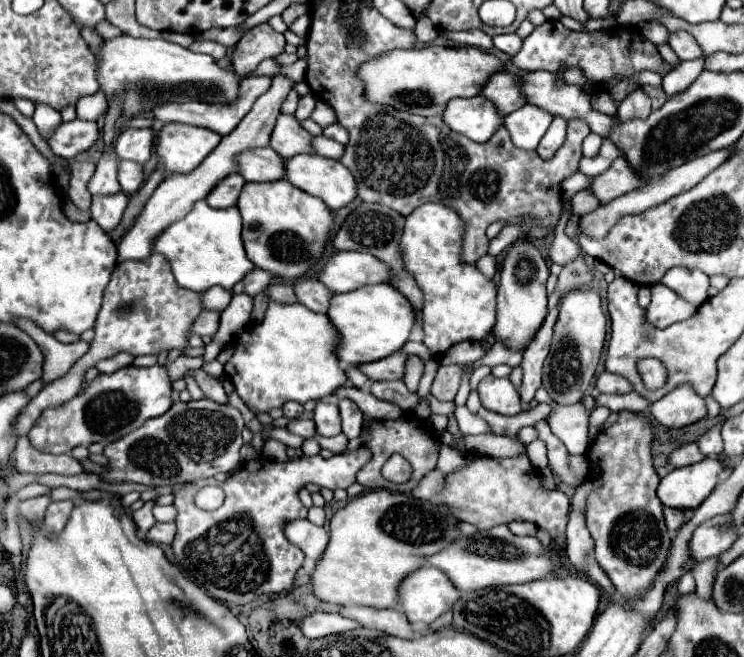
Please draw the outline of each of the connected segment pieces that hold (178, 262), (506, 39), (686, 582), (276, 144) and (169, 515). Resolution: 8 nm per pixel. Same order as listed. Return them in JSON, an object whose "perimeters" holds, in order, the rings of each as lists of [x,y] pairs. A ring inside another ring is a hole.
{"perimeters":[[[[196,201],[192,211],[184,219],[168,225],[168,229],[164,229],[164,233],[154,239],[152,249],[154,253],[162,253],[170,261],[172,273],[180,287],[198,293],[214,285],[232,289],[248,271],[254,269],[252,261],[244,253],[240,231],[242,219],[236,207],[212,209],[206,205],[206,201]]],[[[516,33],[514,35],[496,35],[494,37],[494,47],[504,51],[510,57],[514,57],[520,51],[520,45],[522,45],[522,39]]],[[[688,571],[688,573],[684,573],[684,575],[678,579],[676,587],[678,587],[678,591],[680,591],[680,593],[694,593],[696,585],[694,585],[694,577],[692,577],[692,573],[690,573],[690,571]]],[[[280,113],[270,137],[270,147],[288,159],[298,153],[310,153],[310,139],[312,135],[300,127],[294,115]]],[[[156,505],[154,517],[156,517],[156,521],[174,521],[176,519],[176,507],[174,505],[168,505],[168,507]]]]}

